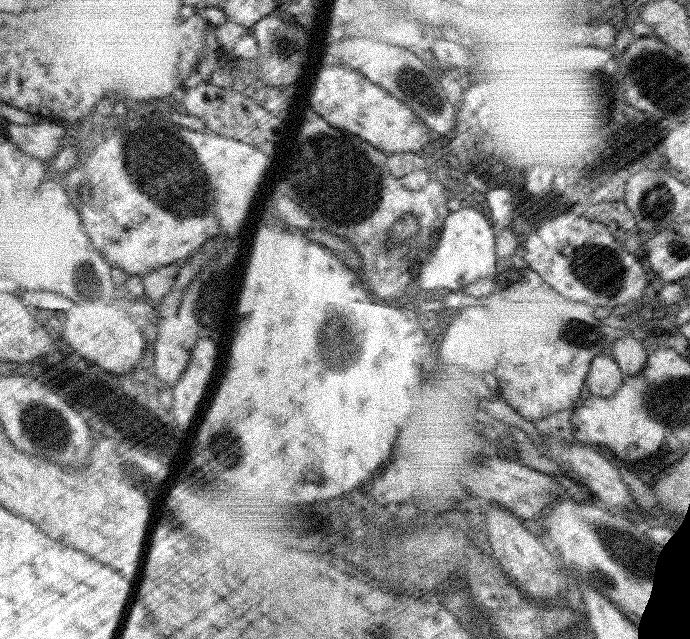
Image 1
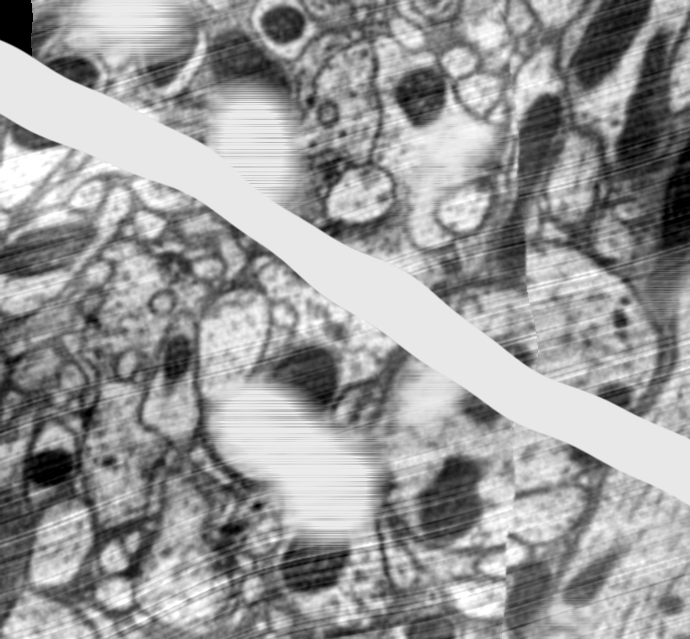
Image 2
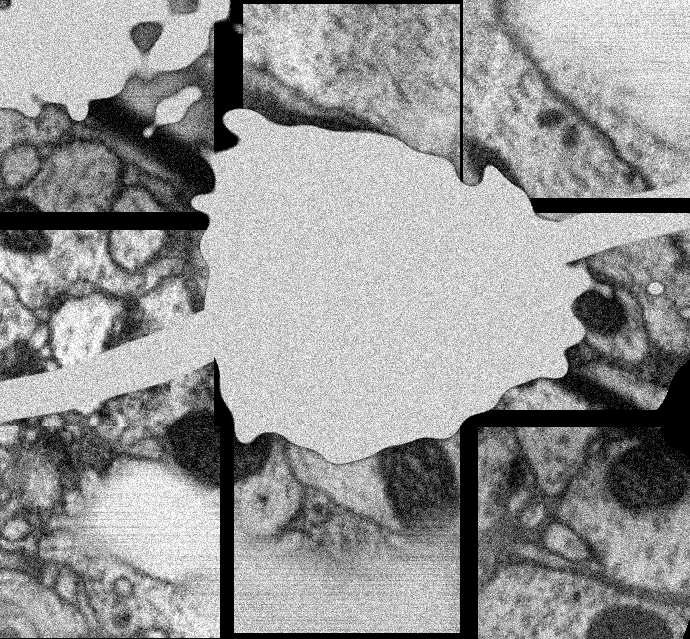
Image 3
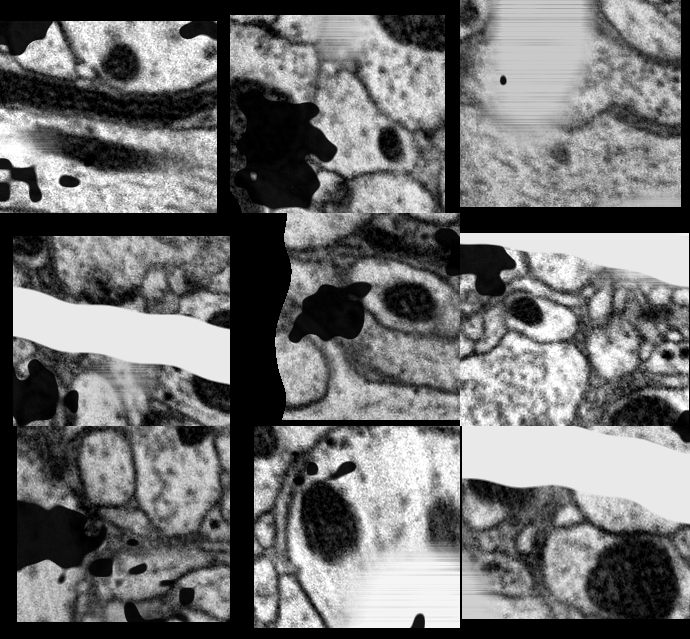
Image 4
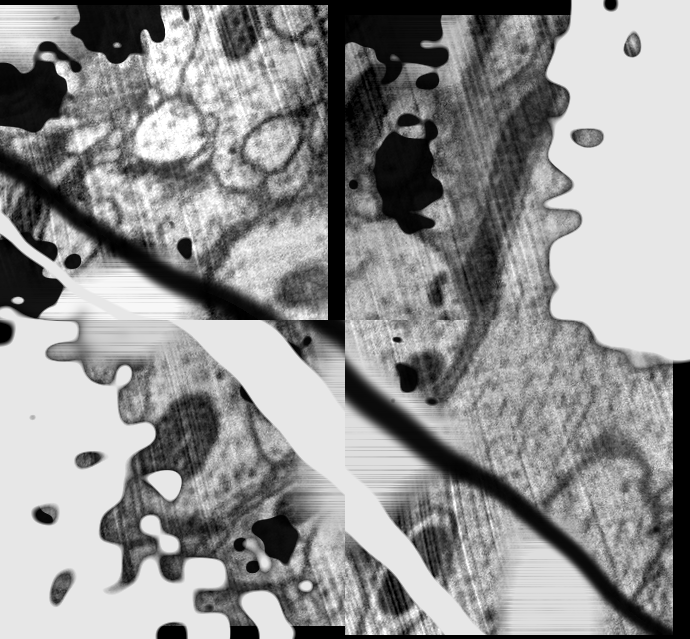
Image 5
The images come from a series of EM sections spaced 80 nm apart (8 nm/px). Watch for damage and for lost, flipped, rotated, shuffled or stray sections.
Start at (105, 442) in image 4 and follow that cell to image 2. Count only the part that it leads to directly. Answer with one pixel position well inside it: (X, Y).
(462, 213)

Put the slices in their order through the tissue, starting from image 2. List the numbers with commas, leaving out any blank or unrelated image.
2, 5, 3, 1, 4

